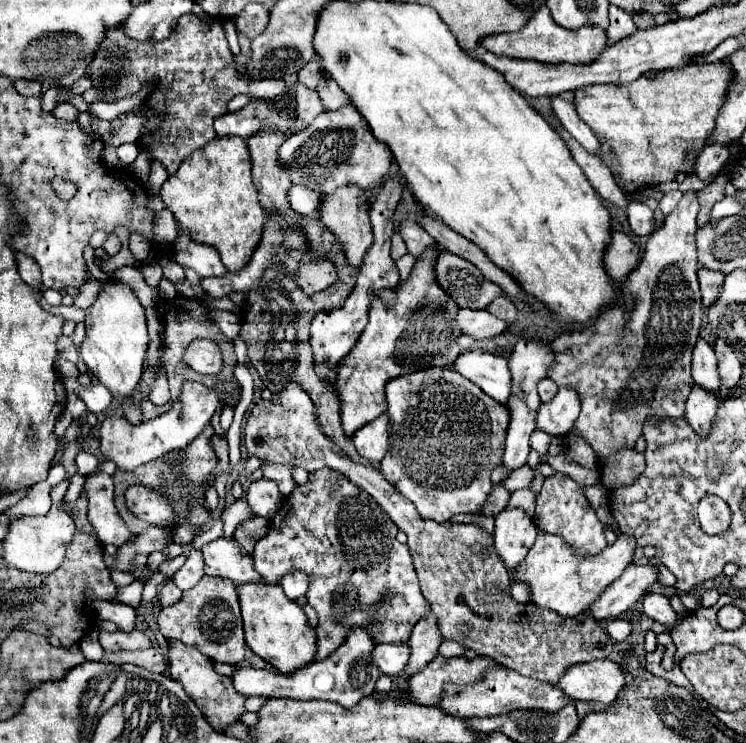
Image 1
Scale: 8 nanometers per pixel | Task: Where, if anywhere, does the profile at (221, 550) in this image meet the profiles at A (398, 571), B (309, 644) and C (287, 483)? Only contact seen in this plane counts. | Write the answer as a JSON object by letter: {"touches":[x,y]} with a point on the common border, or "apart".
{"A":{"touches":[256,570]},"B":{"touches":[250,582]},"C":"apart"}

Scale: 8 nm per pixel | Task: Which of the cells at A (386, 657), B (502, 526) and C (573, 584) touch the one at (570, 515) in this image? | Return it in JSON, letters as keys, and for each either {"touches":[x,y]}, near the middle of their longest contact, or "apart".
{"A":"apart","B":{"touches":[535,524]},"C":{"touches":[570,547]}}

